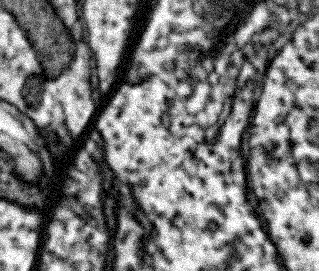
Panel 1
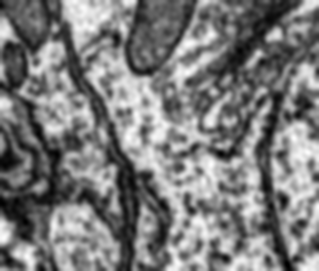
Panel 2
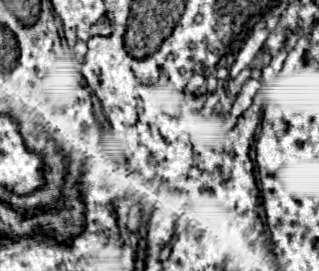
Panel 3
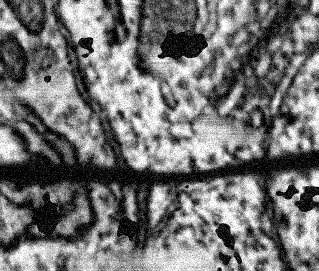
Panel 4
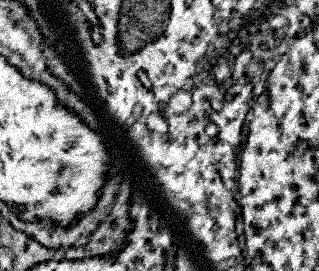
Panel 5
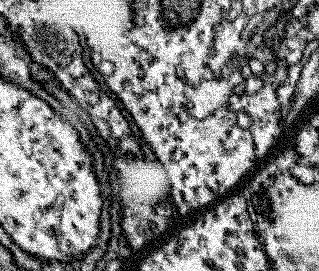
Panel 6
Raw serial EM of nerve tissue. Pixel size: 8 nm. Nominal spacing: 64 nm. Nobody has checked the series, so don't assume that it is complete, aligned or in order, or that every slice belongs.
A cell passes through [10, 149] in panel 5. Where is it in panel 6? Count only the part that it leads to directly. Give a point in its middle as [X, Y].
[26, 163]

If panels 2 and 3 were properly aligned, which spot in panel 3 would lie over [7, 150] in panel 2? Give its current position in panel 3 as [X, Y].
[14, 155]

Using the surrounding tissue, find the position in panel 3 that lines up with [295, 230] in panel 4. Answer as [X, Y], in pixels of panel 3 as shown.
[287, 241]

